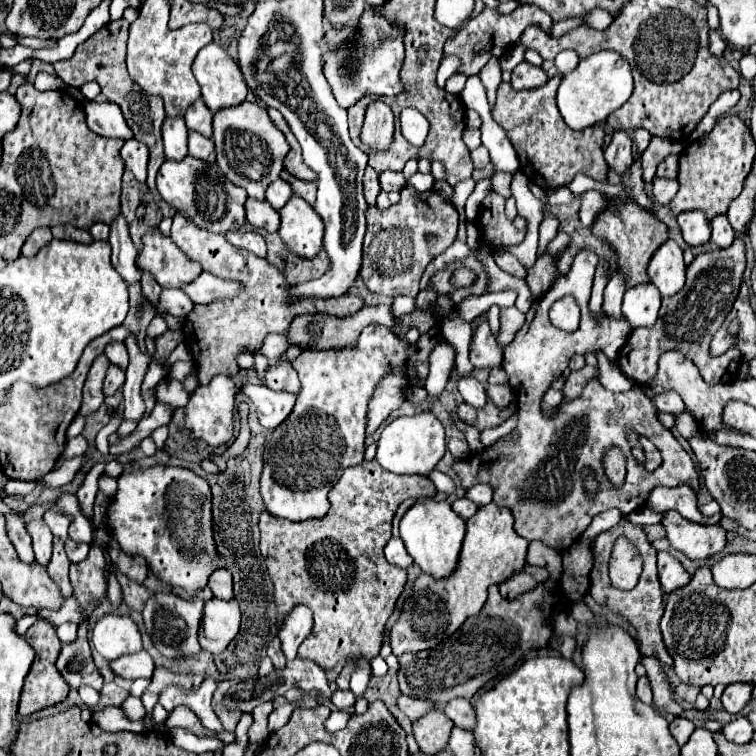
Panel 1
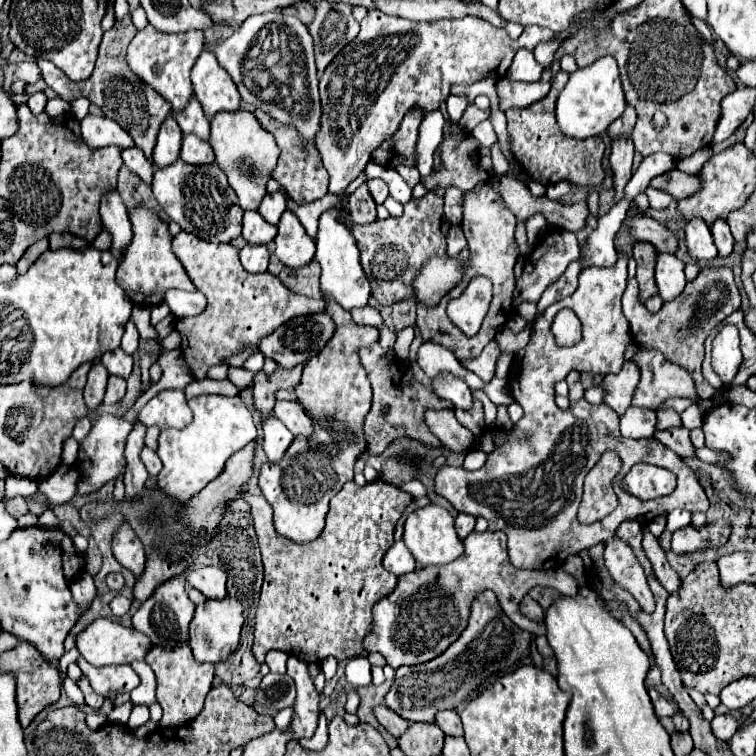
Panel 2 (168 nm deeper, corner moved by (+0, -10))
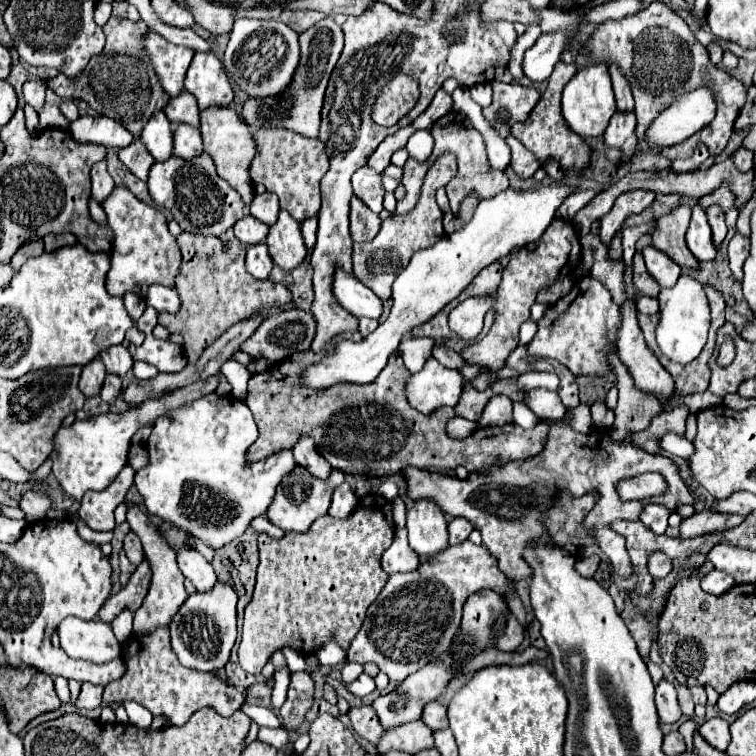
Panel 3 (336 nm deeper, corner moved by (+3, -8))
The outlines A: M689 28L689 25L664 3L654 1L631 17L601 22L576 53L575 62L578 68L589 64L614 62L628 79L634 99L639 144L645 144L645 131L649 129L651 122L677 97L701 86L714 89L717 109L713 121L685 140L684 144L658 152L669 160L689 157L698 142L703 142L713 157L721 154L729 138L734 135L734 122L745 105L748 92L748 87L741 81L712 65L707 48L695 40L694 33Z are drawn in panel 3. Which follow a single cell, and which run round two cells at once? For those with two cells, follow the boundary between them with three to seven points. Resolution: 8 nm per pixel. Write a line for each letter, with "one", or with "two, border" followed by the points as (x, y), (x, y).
A: one

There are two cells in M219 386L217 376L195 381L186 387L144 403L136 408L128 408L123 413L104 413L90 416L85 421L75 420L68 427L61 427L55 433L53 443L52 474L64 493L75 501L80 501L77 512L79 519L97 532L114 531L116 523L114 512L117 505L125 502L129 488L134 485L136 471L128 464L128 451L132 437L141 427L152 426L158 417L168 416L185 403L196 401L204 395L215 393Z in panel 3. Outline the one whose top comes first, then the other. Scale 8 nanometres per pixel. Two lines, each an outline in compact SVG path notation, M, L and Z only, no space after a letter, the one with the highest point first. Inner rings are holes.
M217 376L195 381L186 387L173 390L168 394L144 403L136 408L128 408L123 413L104 413L90 416L85 421L75 420L68 427L61 427L55 433L53 443L52 474L64 493L75 501L80 501L87 491L104 491L128 464L128 451L132 446L132 437L141 427L152 426L158 417L168 416L173 410L185 403L196 401L204 395L215 393L219 386Z
M125 464L117 478L104 491L87 491L80 500L80 509L77 512L79 519L97 532L114 531L116 523L114 512L117 505L125 502L129 488L134 485L136 471L132 466Z

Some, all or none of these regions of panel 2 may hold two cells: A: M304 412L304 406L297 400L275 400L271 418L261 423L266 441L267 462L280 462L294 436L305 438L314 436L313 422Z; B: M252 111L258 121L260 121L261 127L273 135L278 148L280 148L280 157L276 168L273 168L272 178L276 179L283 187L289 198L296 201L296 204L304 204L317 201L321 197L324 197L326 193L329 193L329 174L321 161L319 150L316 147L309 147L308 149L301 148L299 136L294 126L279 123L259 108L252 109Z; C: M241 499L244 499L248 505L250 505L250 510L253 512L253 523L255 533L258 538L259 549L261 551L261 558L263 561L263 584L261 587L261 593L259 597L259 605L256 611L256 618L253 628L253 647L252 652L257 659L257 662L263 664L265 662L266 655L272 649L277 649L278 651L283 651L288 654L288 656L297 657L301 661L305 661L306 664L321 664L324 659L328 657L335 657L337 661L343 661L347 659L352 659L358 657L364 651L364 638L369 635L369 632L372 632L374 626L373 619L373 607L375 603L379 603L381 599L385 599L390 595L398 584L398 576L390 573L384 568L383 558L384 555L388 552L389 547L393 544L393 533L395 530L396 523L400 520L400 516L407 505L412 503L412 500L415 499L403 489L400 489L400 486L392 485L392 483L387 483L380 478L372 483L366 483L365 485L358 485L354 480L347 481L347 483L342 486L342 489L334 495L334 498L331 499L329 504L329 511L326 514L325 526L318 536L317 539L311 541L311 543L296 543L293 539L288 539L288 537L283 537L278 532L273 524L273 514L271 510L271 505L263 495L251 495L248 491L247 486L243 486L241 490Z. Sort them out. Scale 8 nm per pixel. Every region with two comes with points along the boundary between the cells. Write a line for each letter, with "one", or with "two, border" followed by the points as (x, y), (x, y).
A: two, border (273, 413), (284, 424), (295, 435)
B: one
C: one

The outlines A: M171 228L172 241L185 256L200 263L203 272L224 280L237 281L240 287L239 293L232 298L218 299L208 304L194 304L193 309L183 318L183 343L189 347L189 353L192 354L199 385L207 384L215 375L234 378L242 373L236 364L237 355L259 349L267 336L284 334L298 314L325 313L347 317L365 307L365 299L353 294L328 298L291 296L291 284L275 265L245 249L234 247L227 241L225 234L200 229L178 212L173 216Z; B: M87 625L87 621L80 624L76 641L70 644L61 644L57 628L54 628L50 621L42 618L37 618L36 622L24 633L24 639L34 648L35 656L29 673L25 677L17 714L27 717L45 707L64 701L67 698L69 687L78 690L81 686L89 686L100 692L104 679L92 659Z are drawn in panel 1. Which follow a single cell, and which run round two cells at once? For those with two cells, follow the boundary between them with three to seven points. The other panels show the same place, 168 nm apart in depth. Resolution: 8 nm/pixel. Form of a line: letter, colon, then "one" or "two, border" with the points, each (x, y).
A: one
B: two, border (61, 644), (55, 667), (69, 686)

